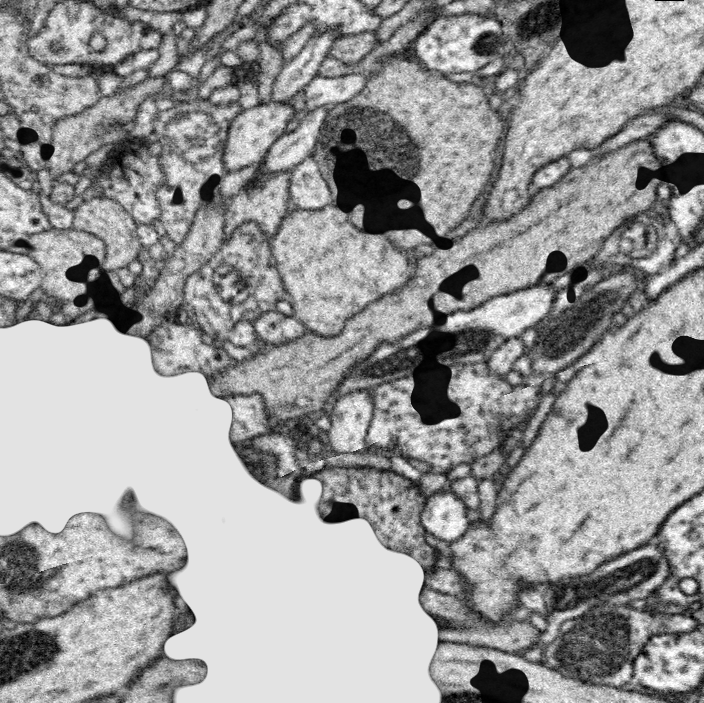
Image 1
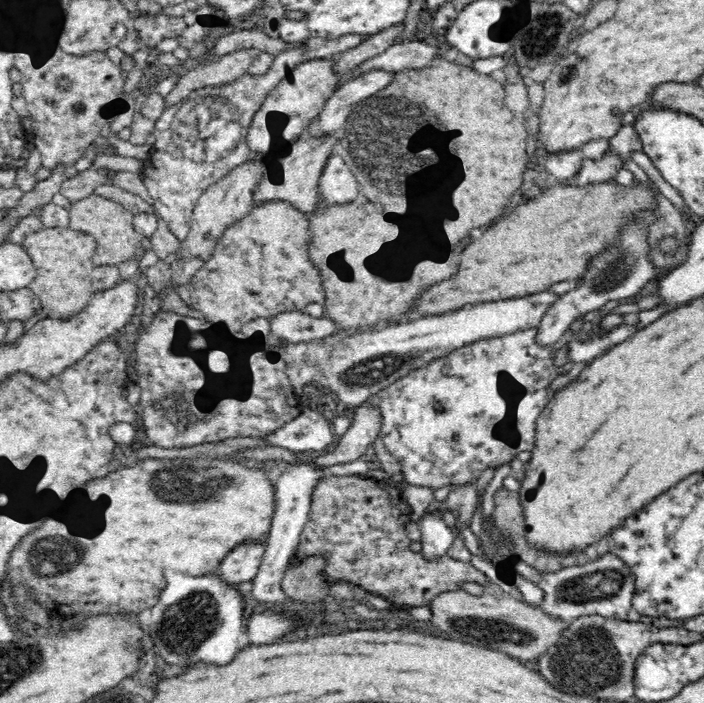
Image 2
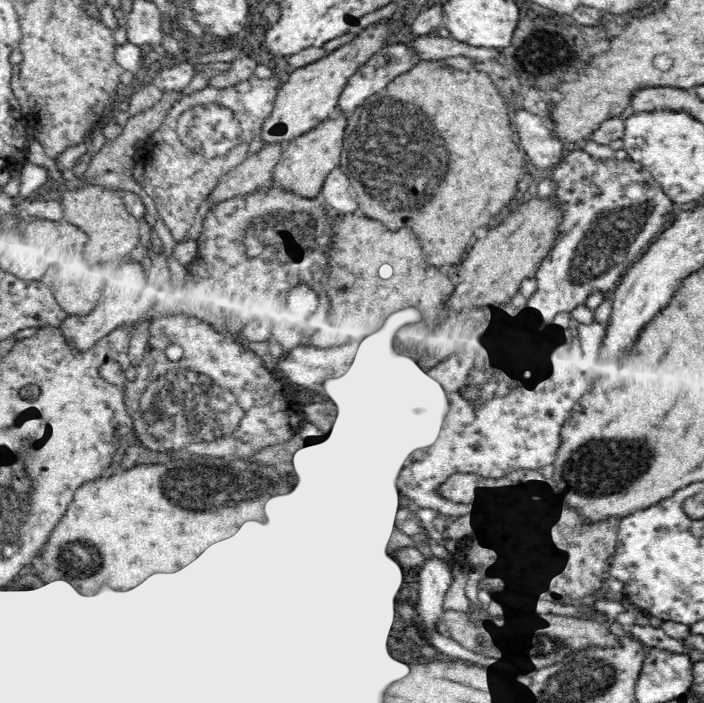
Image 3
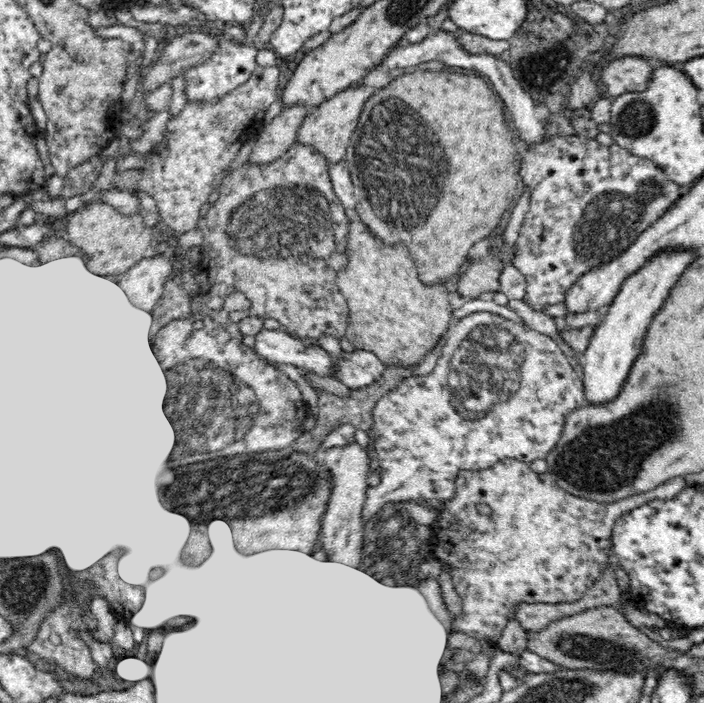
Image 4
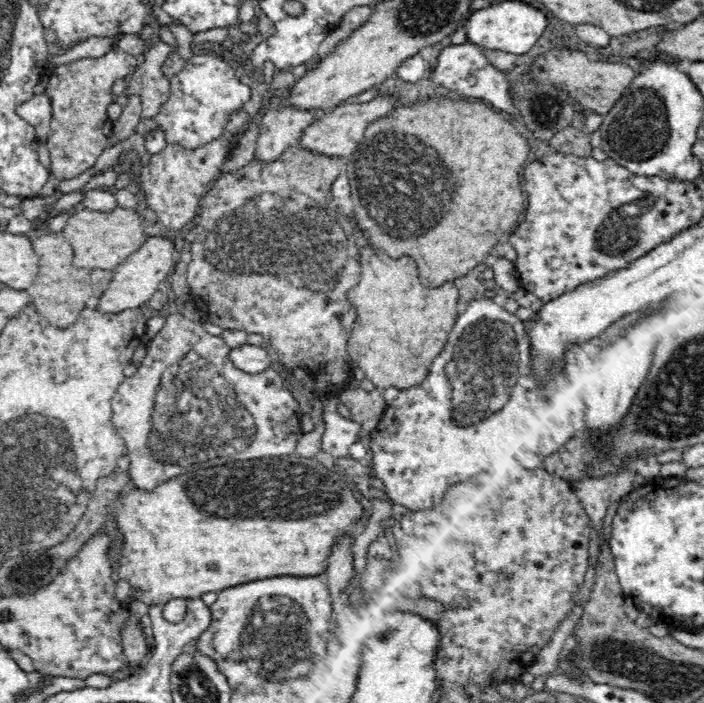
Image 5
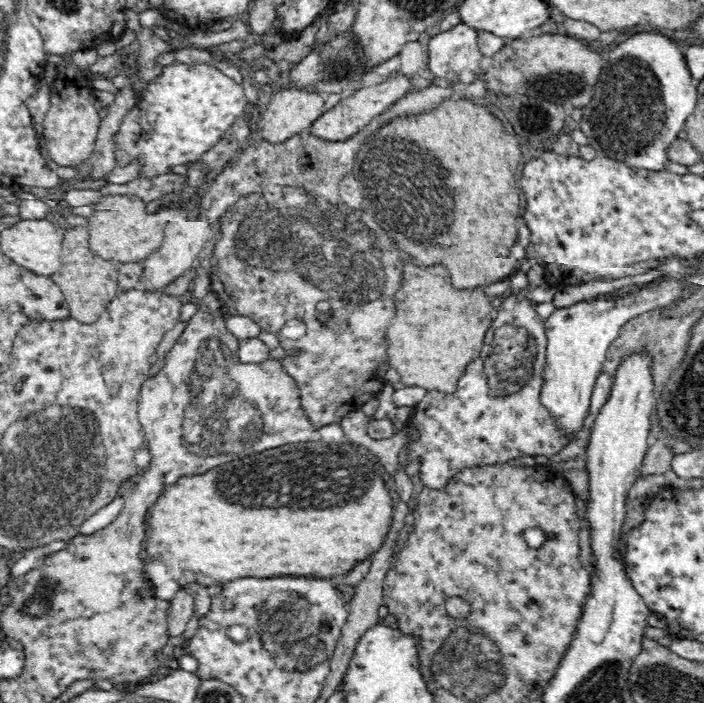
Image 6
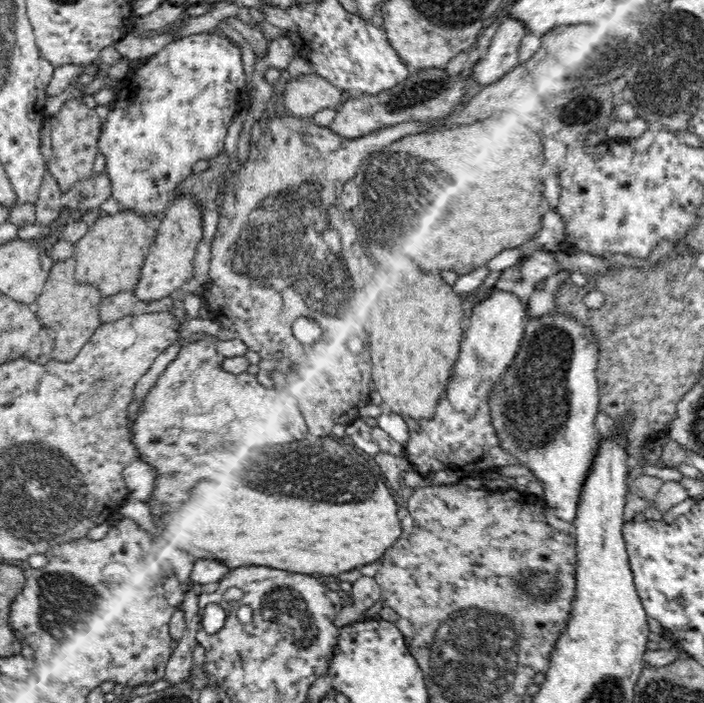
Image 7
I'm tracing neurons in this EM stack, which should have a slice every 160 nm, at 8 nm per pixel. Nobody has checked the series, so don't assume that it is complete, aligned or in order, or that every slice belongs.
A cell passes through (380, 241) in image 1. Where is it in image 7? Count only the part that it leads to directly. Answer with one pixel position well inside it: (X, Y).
(413, 335)

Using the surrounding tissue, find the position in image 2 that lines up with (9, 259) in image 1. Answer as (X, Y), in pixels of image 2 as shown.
(1, 257)

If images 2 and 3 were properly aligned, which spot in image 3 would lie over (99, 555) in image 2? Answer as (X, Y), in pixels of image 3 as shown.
(100, 566)

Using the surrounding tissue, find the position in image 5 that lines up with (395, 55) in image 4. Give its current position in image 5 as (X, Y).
(392, 75)

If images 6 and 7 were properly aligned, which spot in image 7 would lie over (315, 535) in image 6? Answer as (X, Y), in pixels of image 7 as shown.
(317, 526)

